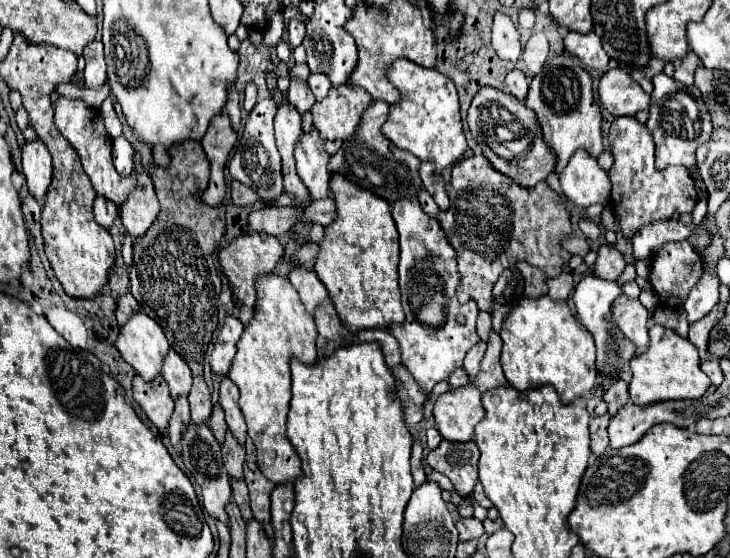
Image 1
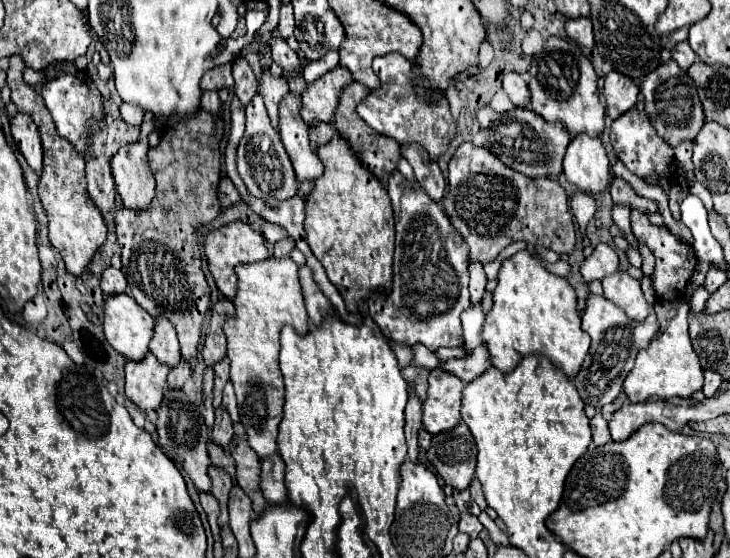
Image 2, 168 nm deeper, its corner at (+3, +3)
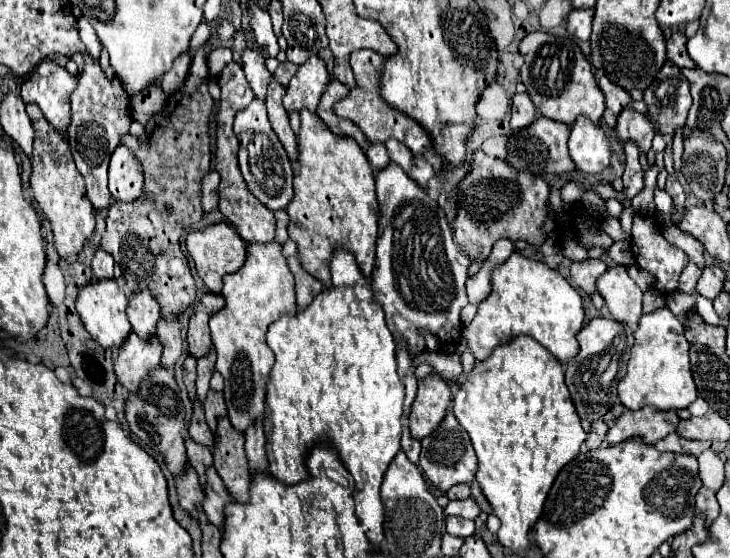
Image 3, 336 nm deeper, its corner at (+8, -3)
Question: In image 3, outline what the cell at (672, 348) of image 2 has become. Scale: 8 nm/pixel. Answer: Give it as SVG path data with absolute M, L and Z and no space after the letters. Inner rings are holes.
M655 309L641 317L635 343L631 347L631 359L627 363L627 375L619 383L619 399L627 409L641 409L653 405L657 409L687 409L697 399L697 389L689 367L689 343L681 321L667 309Z

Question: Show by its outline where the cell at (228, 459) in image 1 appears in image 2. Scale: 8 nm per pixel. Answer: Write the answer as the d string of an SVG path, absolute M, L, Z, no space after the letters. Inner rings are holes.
M220 407L220 409L216 409L216 423L214 423L214 429L212 429L212 441L220 447L228 447L232 437L234 437L232 419L226 413L226 409Z

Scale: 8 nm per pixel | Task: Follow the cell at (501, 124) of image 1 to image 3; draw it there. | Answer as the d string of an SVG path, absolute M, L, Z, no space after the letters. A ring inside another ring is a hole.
M539 117L527 129L513 133L513 139L511 139L513 145L507 147L507 151L509 151L509 161L507 163L517 167L517 169L527 169L533 175L541 175L541 177L575 171L575 163L573 163L573 159L569 157L569 151L567 151L569 131L571 131L571 127L561 123L561 121Z

